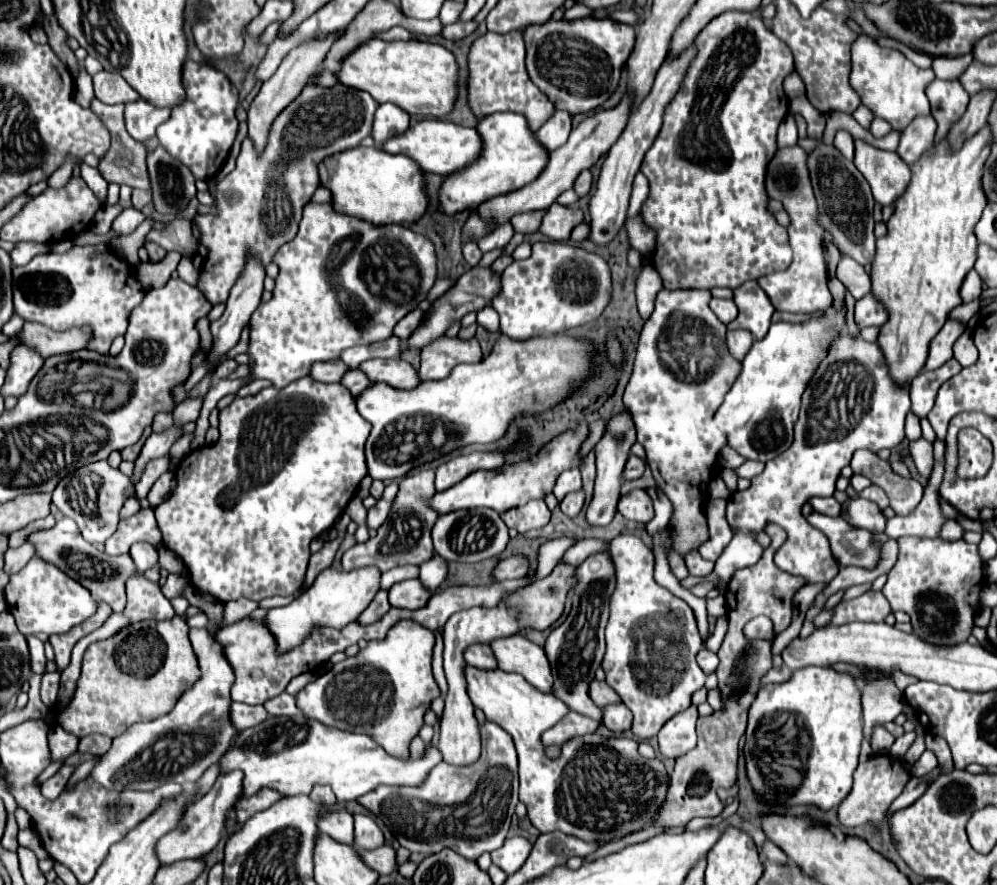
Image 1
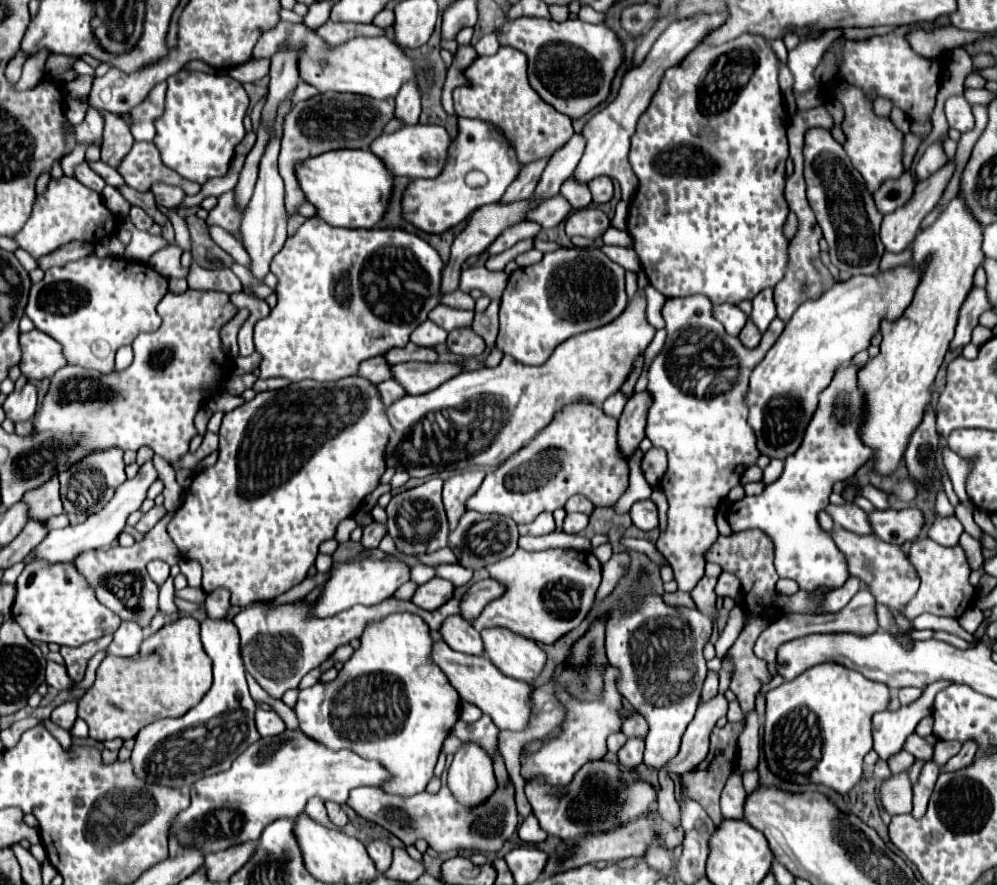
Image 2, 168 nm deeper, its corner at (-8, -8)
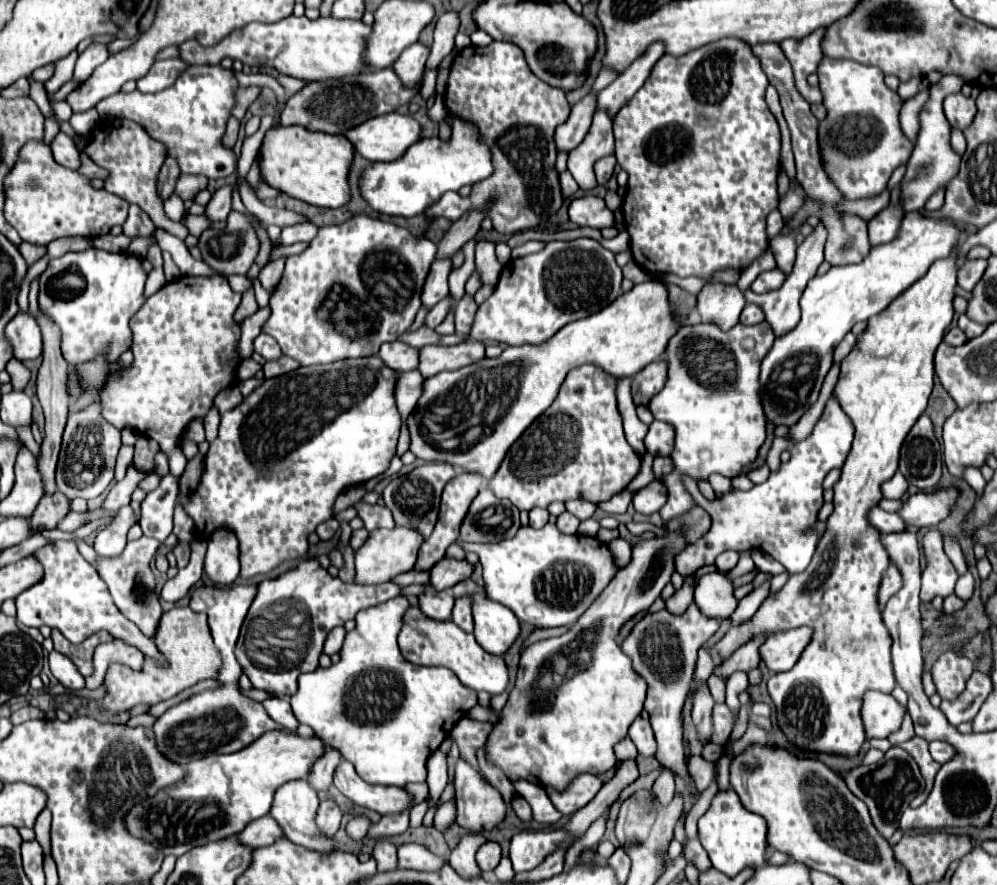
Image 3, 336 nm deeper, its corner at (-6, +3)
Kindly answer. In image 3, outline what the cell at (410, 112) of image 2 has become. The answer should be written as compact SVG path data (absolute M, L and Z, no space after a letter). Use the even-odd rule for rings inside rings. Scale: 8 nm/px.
M415 42L413 46L405 48L405 52L397 58L393 70L399 74L399 78L403 78L405 84L415 84L423 76L429 52L429 46Z

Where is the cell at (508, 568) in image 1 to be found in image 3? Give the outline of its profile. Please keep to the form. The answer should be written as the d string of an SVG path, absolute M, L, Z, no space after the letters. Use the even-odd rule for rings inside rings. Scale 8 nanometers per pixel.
M465 594L461 598L455 600L455 608L453 608L453 614L451 614L451 620L465 632L471 632L473 630L473 618L471 618L471 600L469 600L471 594Z

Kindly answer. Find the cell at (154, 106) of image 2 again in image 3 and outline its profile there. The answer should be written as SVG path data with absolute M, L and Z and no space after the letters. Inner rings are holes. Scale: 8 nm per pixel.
M169 58L169 60L159 60L151 66L149 74L143 76L137 82L137 90L141 92L161 92L179 78L181 70L185 70L189 64L183 62L181 58Z

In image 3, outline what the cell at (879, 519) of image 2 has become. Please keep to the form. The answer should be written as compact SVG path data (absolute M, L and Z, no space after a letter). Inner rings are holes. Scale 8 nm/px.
M937 488L933 492L919 492L903 504L899 516L907 522L907 526L937 526L949 516L959 496L961 492L957 488Z

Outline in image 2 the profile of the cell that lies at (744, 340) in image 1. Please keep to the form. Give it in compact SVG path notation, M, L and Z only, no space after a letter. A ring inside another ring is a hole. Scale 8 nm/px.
M747 321L747 325L743 327L743 331L739 333L739 341L747 347L747 349L755 349L761 341L761 333L759 329L755 329L755 325L751 321Z

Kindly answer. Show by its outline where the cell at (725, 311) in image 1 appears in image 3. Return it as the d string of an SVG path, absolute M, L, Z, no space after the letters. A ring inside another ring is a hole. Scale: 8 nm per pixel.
M705 284L697 296L697 310L701 322L711 322L721 326L721 330L731 330L739 322L739 314L745 306L743 292L737 286L727 284Z

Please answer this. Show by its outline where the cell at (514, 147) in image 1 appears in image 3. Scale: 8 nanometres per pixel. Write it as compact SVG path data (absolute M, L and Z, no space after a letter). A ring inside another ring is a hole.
M455 118L453 134L451 134L449 142L443 142L439 138L423 138L417 144L409 146L409 150L405 150L405 154L401 158L397 158L395 162L373 162L371 166L363 168L361 178L359 178L359 192L373 210L377 210L381 214L389 214L389 216L409 218L409 216L423 214L425 208L435 204L445 192L449 192L449 190L457 192L465 184L475 184L479 180L489 178L489 174L493 174L493 166L489 160L489 148L479 140L477 128L471 128L469 122L461 122L459 118Z

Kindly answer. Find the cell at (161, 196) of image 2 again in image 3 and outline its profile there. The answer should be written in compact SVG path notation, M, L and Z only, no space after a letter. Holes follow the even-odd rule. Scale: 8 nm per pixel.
M181 174L175 186L175 194L179 194L183 200L193 200L201 190L207 188L205 176L185 176Z

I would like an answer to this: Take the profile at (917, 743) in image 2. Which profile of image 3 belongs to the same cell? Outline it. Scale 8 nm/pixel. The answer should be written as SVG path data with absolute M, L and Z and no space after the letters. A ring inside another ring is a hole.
M939 740L929 742L929 750L931 750L933 760L937 760L939 764L945 764L955 756L955 748L949 746L949 742L939 742Z

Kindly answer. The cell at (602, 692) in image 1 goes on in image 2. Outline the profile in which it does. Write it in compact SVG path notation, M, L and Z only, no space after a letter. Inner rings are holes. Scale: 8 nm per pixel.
M625 707L625 709L619 711L619 715L623 719L623 729L621 731L627 737L645 737L647 723L645 723L645 719L639 713L635 713L635 711L631 711L631 709Z

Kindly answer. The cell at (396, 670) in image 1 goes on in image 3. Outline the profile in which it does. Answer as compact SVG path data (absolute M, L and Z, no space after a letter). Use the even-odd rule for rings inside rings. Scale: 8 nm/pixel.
M397 596L361 610L355 630L343 642L341 660L329 668L301 674L299 690L291 696L295 718L311 726L317 738L335 746L369 784L423 782L427 758L477 704L477 694L461 684L453 670L415 666L401 656L397 634L407 608L409 600Z

